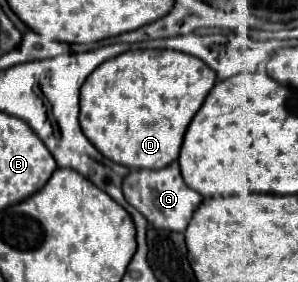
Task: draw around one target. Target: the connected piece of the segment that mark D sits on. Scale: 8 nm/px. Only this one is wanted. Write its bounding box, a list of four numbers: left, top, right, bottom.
[80,49,216,169]

